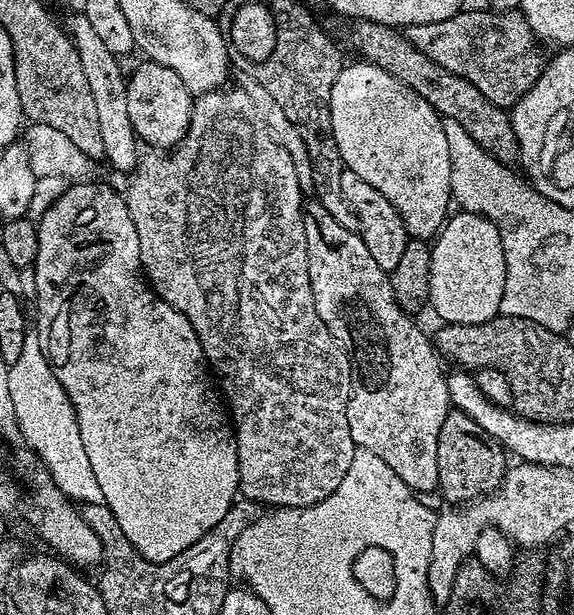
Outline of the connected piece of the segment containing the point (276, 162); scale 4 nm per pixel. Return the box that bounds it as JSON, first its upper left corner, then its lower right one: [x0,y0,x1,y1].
[126,86,357,509]

